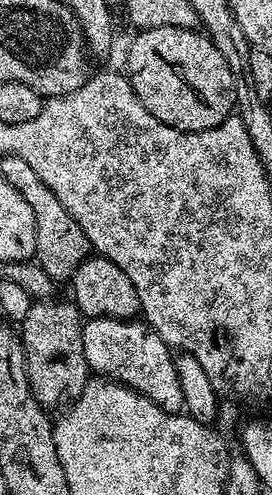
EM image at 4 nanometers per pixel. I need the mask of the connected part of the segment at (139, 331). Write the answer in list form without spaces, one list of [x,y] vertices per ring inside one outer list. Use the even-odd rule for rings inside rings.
[[[95,316],[86,319],[81,325],[81,337],[83,338],[83,354],[89,363],[89,371],[100,374],[102,377],[116,380],[118,384],[126,384],[131,390],[143,394],[155,406],[159,406],[165,412],[180,413],[184,409],[183,386],[179,386],[179,374],[175,370],[173,361],[174,353],[169,345],[159,338],[159,334],[140,319],[116,320],[106,316]]]

